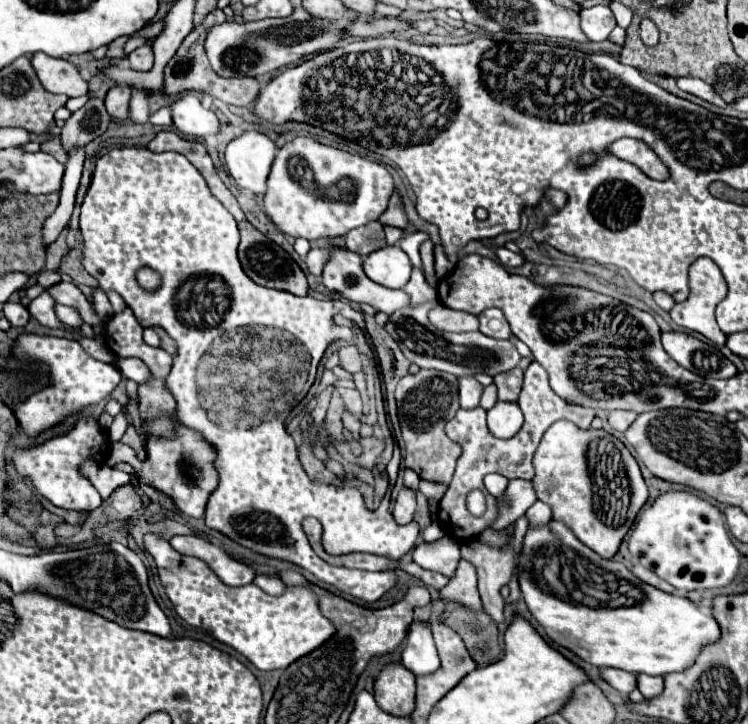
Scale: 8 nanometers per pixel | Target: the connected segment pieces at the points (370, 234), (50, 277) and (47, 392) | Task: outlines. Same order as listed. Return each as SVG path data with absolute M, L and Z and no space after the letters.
M370 222L368 226L360 226L346 234L346 248L362 256L380 250L382 246L386 246L386 238L384 238L384 226L380 222Z
M42 270L36 278L36 282L42 286L42 288L50 288L50 286L56 286L60 282L60 274L58 272L50 272L50 270Z
M24 334L20 336L14 354L20 356L22 360L34 360L34 362L44 362L50 368L50 386L42 388L40 392L32 394L26 402L20 402L14 408L14 414L20 422L20 426L30 434L38 434L54 424L58 424L66 414L74 410L82 410L84 406L96 404L110 396L110 392L118 386L120 378L125 376L136 382L147 382L151 378L150 371L139 358L119 358L118 370L112 364L104 364L88 356L82 346L74 340L66 338L54 338L54 336L34 336L34 334Z

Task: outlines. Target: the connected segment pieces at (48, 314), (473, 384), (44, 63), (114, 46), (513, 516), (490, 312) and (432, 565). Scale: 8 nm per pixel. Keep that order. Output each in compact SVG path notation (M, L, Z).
M44 290L36 300L30 302L28 310L30 310L30 314L32 314L42 326L64 328L64 326L58 322L58 318L54 316L54 304L56 304L56 302L54 302L54 298L50 296L50 292Z
M464 376L458 378L458 394L460 394L460 406L470 410L476 408L480 404L480 396L482 396L484 386L474 378L474 376Z
M36 52L32 58L32 68L36 70L42 86L52 94L66 94L70 98L82 96L88 92L88 84L78 74L78 68L62 58L52 58L42 52Z
M126 36L116 38L116 40L108 46L106 56L108 56L108 58L112 58L112 60L114 60L114 58L122 58L122 56L124 56L124 44L126 44L126 40L128 40Z
M510 480L504 498L498 498L498 518L492 522L492 530L504 530L514 524L536 502L536 492L528 480Z
M498 308L484 310L478 316L478 320L480 320L480 332L486 334L486 336L492 336L492 338L498 338L498 340L508 340L512 336L508 322Z
M444 536L432 544L422 542L420 546L416 546L412 552L412 560L426 570L440 572L446 578L452 578L460 562L460 548Z

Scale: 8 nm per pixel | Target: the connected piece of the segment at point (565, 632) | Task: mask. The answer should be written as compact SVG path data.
M548 522L544 526L528 528L522 550L516 556L516 576L528 610L546 630L548 638L584 662L600 668L610 666L632 674L644 672L650 676L664 676L692 666L700 650L708 642L716 642L720 638L720 626L708 610L692 604L684 596L666 594L650 584L644 584L616 560L600 558L562 522Z

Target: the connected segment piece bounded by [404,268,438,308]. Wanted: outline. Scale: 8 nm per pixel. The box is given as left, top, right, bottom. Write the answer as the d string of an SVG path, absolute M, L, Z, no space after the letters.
M418 268L412 270L410 280L404 286L404 292L410 296L410 308L432 302L438 296L436 290L432 290L432 286L426 282L424 274Z

